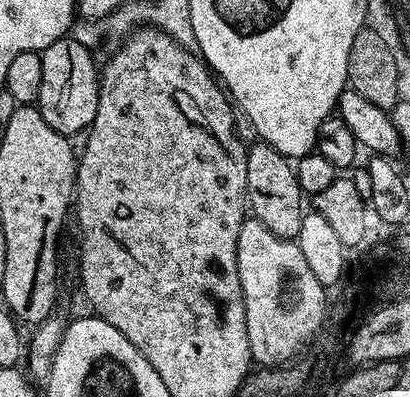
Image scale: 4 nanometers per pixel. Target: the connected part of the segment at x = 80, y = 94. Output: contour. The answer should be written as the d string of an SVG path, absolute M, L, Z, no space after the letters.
M65 36L54 40L54 44L47 46L40 54L42 60L42 88L38 88L38 109L54 128L54 132L65 136L73 136L79 132L87 131L94 120L94 112L98 112L98 96L100 95L100 76L101 71L98 69L98 62L94 59L93 51L88 50L78 40L71 36Z

